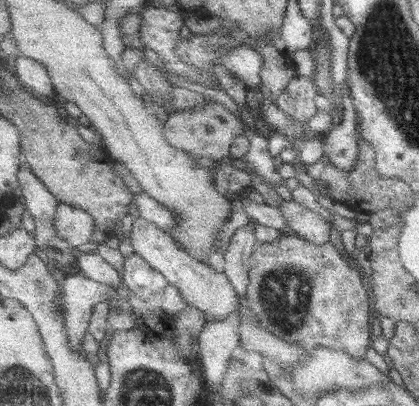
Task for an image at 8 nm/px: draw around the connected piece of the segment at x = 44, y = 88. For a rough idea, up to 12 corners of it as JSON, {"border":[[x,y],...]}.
{"border":[[21,54],[17,75],[38,95],[57,89],[42,61]]}

